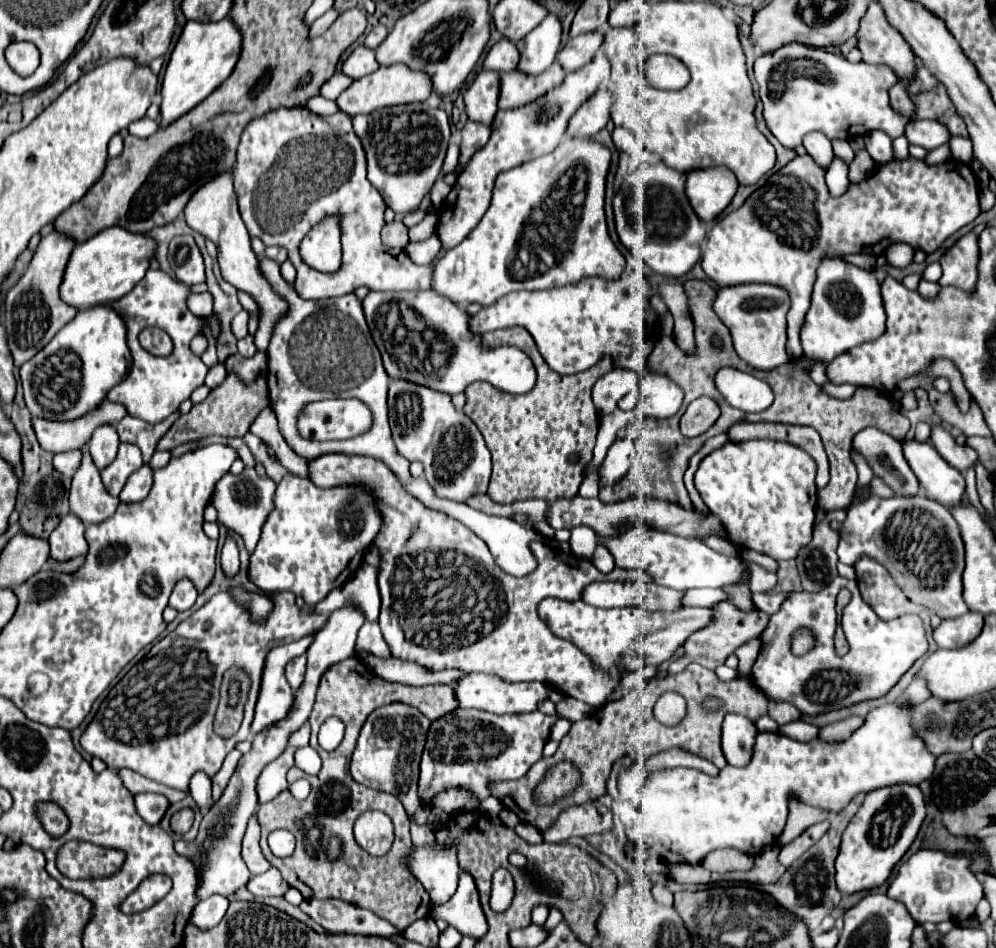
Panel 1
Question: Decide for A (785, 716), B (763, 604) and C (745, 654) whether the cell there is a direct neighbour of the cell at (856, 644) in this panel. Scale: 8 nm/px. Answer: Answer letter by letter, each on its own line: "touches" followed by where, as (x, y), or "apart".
A: touches (789, 703)
B: touches (781, 605)
C: touches (756, 657)

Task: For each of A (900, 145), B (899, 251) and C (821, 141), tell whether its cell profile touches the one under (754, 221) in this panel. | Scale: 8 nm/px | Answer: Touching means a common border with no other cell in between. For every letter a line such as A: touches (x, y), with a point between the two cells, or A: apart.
A: touches (902, 159)
B: touches (898, 242)
C: touches (815, 161)

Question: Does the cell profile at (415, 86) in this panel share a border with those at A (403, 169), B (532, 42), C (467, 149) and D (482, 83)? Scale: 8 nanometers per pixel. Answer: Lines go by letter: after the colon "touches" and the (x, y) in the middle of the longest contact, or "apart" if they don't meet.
A: touches (389, 106)
B: apart
C: apart
D: apart

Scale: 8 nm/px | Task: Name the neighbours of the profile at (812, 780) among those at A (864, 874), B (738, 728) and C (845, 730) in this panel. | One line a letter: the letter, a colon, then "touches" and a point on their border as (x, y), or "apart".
A: touches (892, 784)
B: touches (751, 756)
C: touches (841, 741)

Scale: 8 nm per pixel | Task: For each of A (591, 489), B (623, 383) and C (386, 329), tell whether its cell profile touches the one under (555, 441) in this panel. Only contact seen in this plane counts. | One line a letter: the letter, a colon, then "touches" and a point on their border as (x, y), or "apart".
A: touches (581, 482)
B: touches (592, 389)
C: touches (501, 389)

